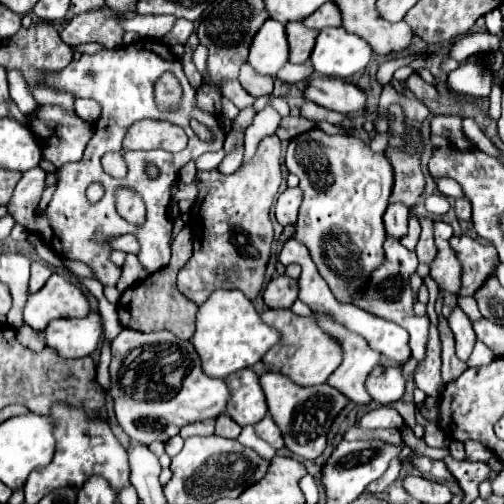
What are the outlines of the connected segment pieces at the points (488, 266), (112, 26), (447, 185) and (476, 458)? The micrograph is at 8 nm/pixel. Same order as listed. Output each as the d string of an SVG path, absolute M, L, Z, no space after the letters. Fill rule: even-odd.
M461 234L451 236L449 246L453 248L459 264L461 264L461 288L457 298L473 296L473 292L487 280L493 270L493 260L497 260L497 250L493 246L483 246L477 240Z
M109 8L79 14L63 28L61 40L69 46L81 46L81 44L87 44L87 42L101 42L101 44L105 44L105 48L119 48L123 44L123 28L119 26L119 20L121 18L115 16Z
M441 178L441 180L435 180L437 182L437 188L441 190L441 194L449 196L449 198L459 198L464 196L464 193L455 180L451 178Z
M471 440L465 442L465 454L467 454L467 460L473 460L473 462L487 462L493 456L493 452L487 450L483 444L471 442Z

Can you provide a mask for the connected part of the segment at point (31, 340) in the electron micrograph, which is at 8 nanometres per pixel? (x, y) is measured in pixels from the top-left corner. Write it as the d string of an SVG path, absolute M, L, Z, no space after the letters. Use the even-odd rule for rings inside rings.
M27 324L19 328L19 342L21 342L25 348L31 348L31 350L41 350L41 348L45 346L45 344L41 342L41 338L37 338Z

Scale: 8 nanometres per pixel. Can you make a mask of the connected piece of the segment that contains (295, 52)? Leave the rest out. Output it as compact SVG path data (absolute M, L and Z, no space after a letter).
M289 22L285 24L285 34L289 38L289 62L293 64L307 62L315 46L317 30L311 30L301 22Z

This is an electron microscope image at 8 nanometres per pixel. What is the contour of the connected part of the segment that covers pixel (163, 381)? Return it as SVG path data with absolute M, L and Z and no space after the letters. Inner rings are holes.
M125 328L113 340L111 352L113 352L113 360L109 364L109 374L111 374L109 392L113 396L113 410L115 410L119 426L127 432L131 440L145 444L145 446L155 440L167 442L169 438L179 434L183 426L201 422L207 418L215 418L221 412L225 412L225 406L229 400L227 384L219 378L209 378L203 374L201 358L191 342L179 340L171 332L143 334L143 332L133 332Z

